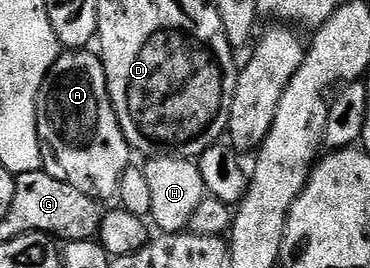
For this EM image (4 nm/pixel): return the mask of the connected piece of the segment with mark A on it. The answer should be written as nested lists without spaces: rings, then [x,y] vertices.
[[[66,50],[59,55],[40,86],[36,122],[44,171],[106,202],[109,196],[111,199],[118,195],[120,178],[132,164],[132,149],[124,138],[124,130],[120,130],[116,110],[110,101],[104,66],[91,52]]]

